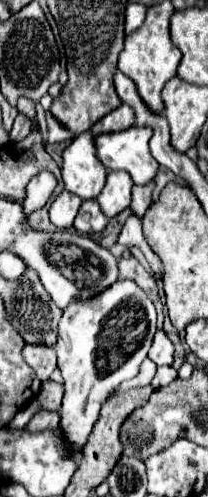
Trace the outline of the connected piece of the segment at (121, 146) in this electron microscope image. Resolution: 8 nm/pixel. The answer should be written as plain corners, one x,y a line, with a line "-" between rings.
138,126
122,132
102,134
96,138
98,158
108,170
126,170
134,184
148,184
154,180
160,168
148,148
150,136
150,128

